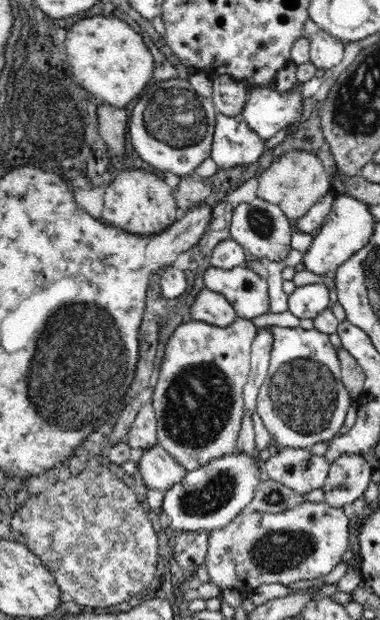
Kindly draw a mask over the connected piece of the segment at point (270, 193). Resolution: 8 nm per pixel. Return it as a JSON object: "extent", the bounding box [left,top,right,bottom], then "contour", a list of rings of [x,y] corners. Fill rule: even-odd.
{"extent":[256,150,332,222],"contour":[[[292,150],[280,156],[270,168],[266,168],[256,178],[258,178],[258,198],[280,206],[292,222],[306,216],[306,212],[314,204],[318,204],[330,192],[330,186],[332,186],[332,176],[326,170],[320,156],[316,156],[314,152],[302,152],[302,150]]]}

